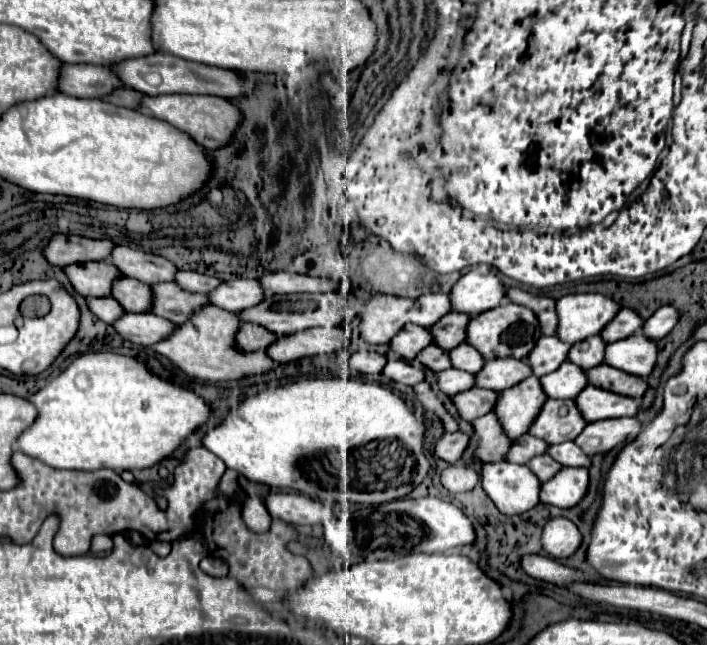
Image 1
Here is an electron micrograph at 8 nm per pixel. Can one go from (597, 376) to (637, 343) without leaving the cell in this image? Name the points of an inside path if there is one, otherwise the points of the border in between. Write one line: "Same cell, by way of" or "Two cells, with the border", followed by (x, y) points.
Two cells, with the border (603, 363), (644, 379)

